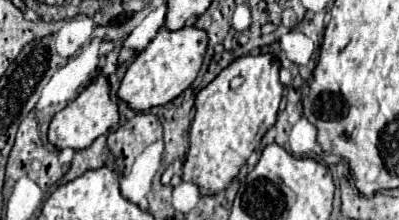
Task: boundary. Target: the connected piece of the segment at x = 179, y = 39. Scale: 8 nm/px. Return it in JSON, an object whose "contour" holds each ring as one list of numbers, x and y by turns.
{"contour":[[165,26,157,32,157,36,151,40,151,44,137,54,133,64,129,66,125,78,121,80,119,88,119,98,137,112,147,112,153,106,163,106,177,98,183,90,191,86,195,80,203,56,207,50,207,34,201,28,195,26,185,26,181,30,167,30]]}

